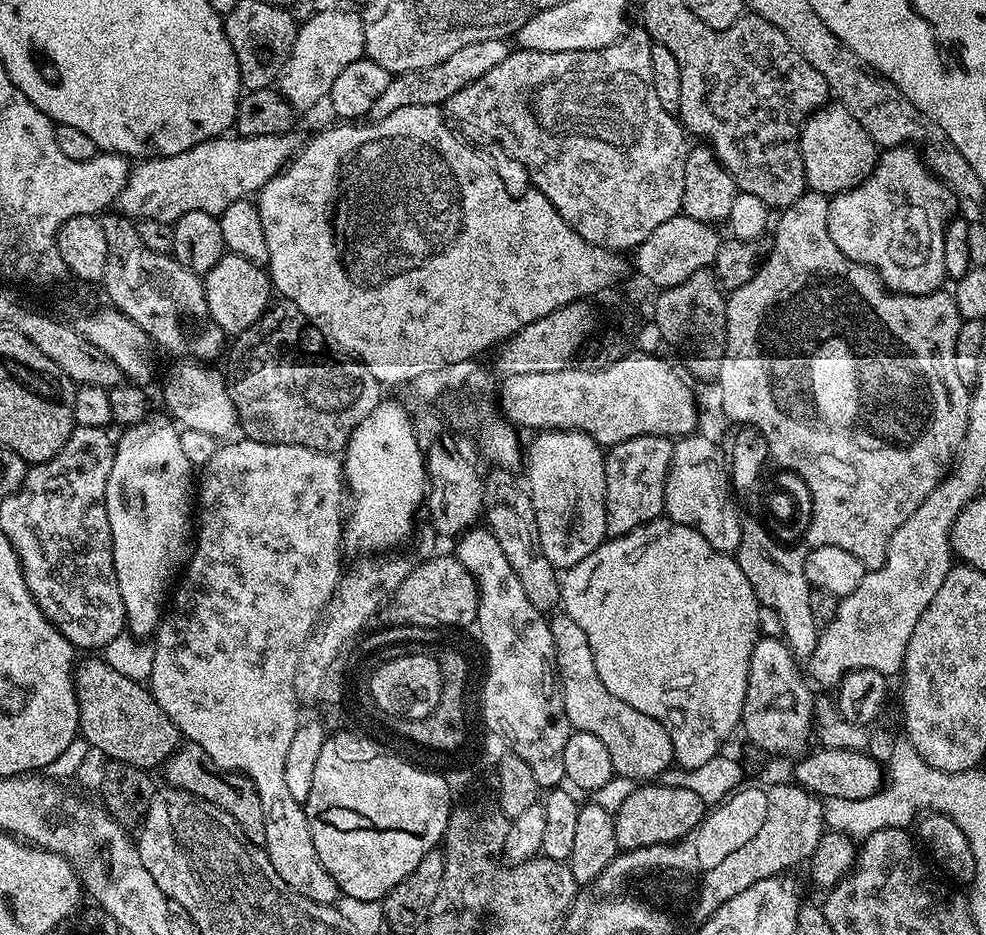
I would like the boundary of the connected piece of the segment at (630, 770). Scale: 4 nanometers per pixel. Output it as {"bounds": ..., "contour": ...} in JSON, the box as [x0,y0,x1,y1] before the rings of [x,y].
{"bounds":[550,615,676,782],"contour":[[[556,615],[550,620],[556,647],[556,670],[560,692],[564,696],[566,718],[573,729],[594,734],[594,738],[606,745],[612,771],[617,777],[625,776],[628,780],[636,780],[632,782],[652,782],[660,778],[664,771],[673,767],[676,758],[666,726],[650,718],[650,714],[634,710],[634,706],[629,706],[627,702],[622,702],[622,698],[606,690],[602,678],[598,678],[598,666],[594,666],[594,650],[590,650],[590,641],[586,639],[582,626],[578,626],[574,618]]]}

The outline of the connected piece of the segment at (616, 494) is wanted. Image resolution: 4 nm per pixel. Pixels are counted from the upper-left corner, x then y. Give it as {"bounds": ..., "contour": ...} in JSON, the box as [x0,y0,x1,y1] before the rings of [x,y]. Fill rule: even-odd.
{"bounds":[604,436,673,536],"contour":[[[666,436],[630,438],[621,444],[611,445],[604,457],[606,466],[606,526],[608,536],[625,536],[630,530],[657,519],[664,512],[664,487],[672,461],[673,441]]]}

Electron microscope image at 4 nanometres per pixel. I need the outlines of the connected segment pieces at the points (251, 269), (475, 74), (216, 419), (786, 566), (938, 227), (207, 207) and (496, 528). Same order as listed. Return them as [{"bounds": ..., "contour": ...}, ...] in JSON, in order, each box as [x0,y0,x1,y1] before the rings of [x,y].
[{"bounds":[202,252,274,338],"contour":[[[234,252],[224,255],[209,272],[203,273],[202,279],[210,318],[214,318],[220,329],[232,338],[254,326],[254,322],[258,322],[260,315],[274,300],[272,278],[267,271]]]},{"bounds":[371,39,510,118],"contour":[[[507,39],[487,40],[486,42],[474,42],[470,46],[462,46],[462,50],[457,50],[455,54],[450,54],[450,58],[442,58],[438,66],[426,66],[422,70],[410,70],[401,72],[384,93],[378,97],[378,102],[374,102],[371,110],[373,117],[379,118],[386,114],[394,114],[402,106],[444,106],[458,90],[470,86],[470,82],[478,82],[482,74],[489,70],[494,70],[498,62],[507,58],[510,45]]]},{"bounds":[164,362,238,438],"contour":[[[176,362],[164,380],[164,404],[168,407],[167,415],[181,429],[202,430],[202,434],[217,438],[231,437],[231,432],[237,431],[238,417],[228,393],[228,381],[216,366],[204,362]]]},{"bounds":[734,518,818,661],"contour":[[[744,518],[740,521],[742,538],[736,547],[734,558],[738,566],[742,566],[742,574],[746,574],[752,593],[760,599],[761,605],[774,610],[778,618],[782,618],[782,639],[792,655],[797,661],[807,661],[814,654],[818,625],[814,614],[810,614],[810,594],[813,587],[806,578],[805,549],[777,540],[759,519],[751,519]]]},{"bounds":[828,147,955,296],"contour":[[[915,147],[885,148],[877,155],[874,170],[861,184],[829,199],[828,233],[846,258],[873,268],[892,292],[911,296],[930,294],[941,291],[940,283],[946,280],[942,262],[944,227],[953,219],[955,203],[953,193],[924,165]]]},{"bounds":[115,131,302,224],"contour":[[[295,131],[278,134],[262,134],[261,136],[242,136],[239,134],[225,134],[216,140],[207,140],[182,154],[173,156],[158,156],[144,158],[140,164],[128,173],[126,186],[122,186],[122,194],[118,194],[115,207],[123,215],[133,221],[157,220],[172,224],[182,214],[190,214],[190,210],[202,210],[206,214],[219,217],[231,203],[247,199],[270,182],[280,172],[288,167],[293,156],[300,151],[302,140],[296,137]]]},{"bounds":[484,469,560,613],"contour":[[[491,469],[491,473],[485,475],[484,484],[484,520],[498,544],[505,551],[506,558],[509,559],[510,566],[514,569],[514,574],[518,575],[518,580],[522,584],[522,590],[526,593],[526,598],[530,599],[534,607],[540,612],[549,613],[554,606],[560,604],[560,578],[557,569],[553,567],[548,558],[542,552],[541,539],[538,538],[537,515],[534,514],[532,497],[529,496],[525,487],[514,478],[515,473],[509,469]]]}]

